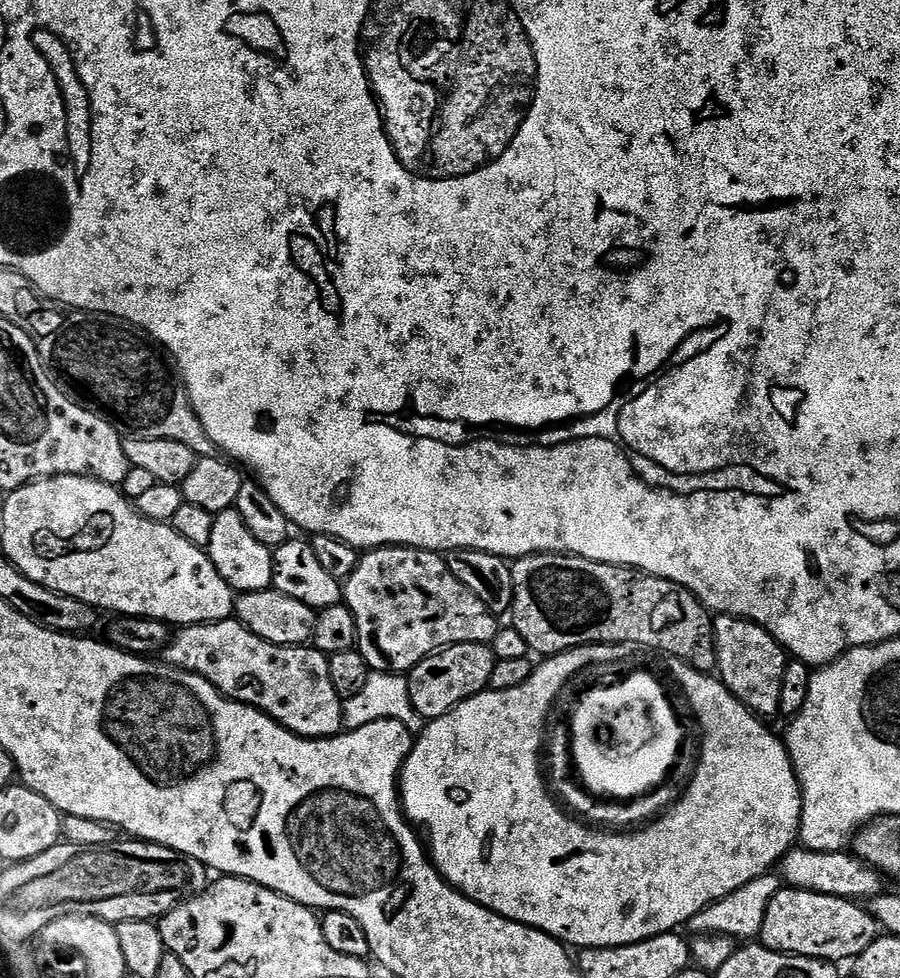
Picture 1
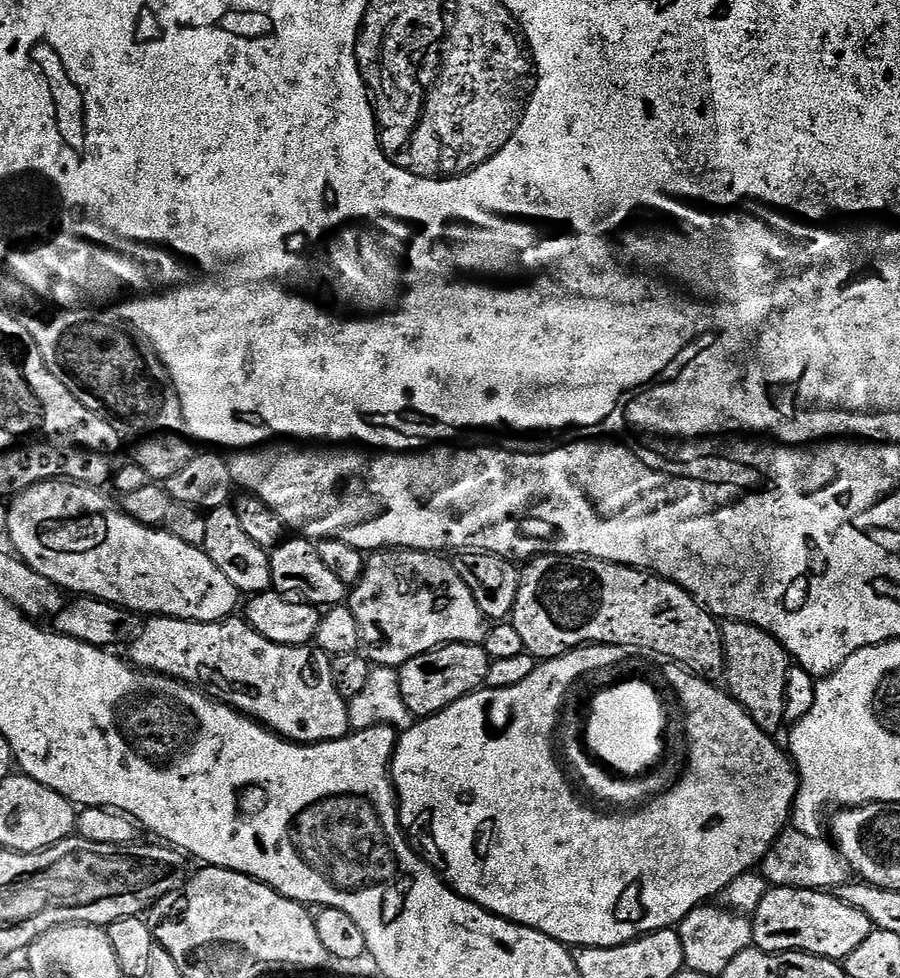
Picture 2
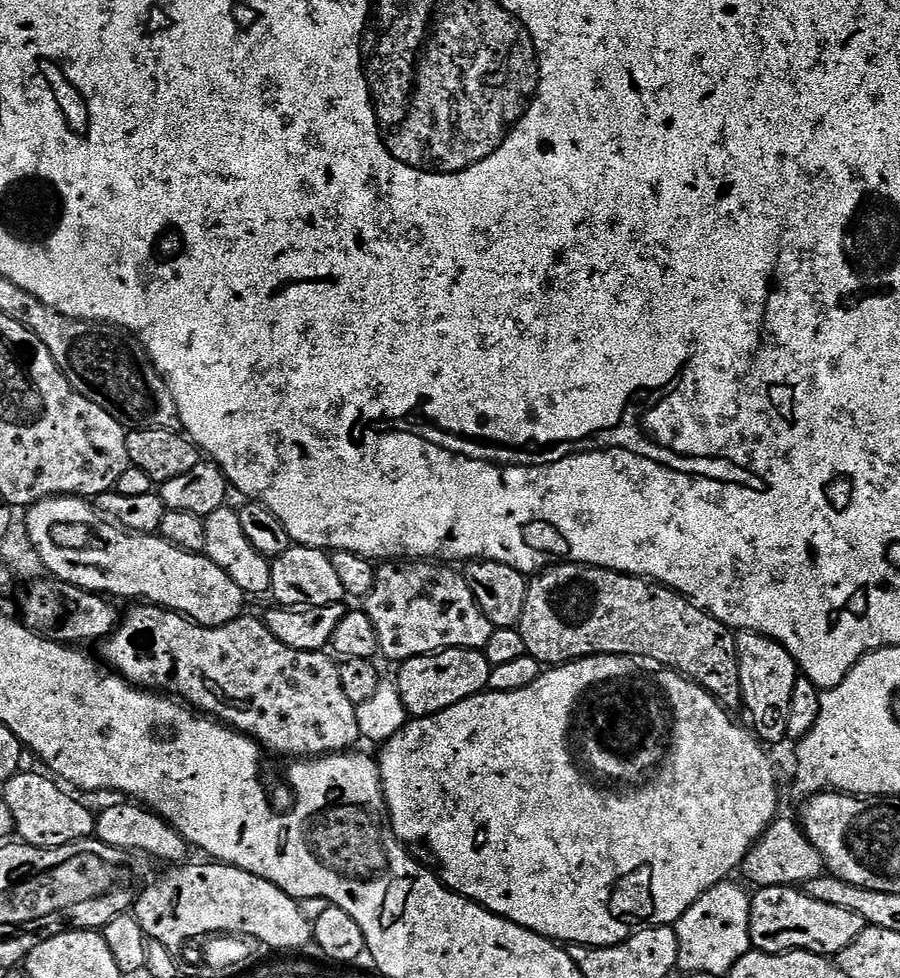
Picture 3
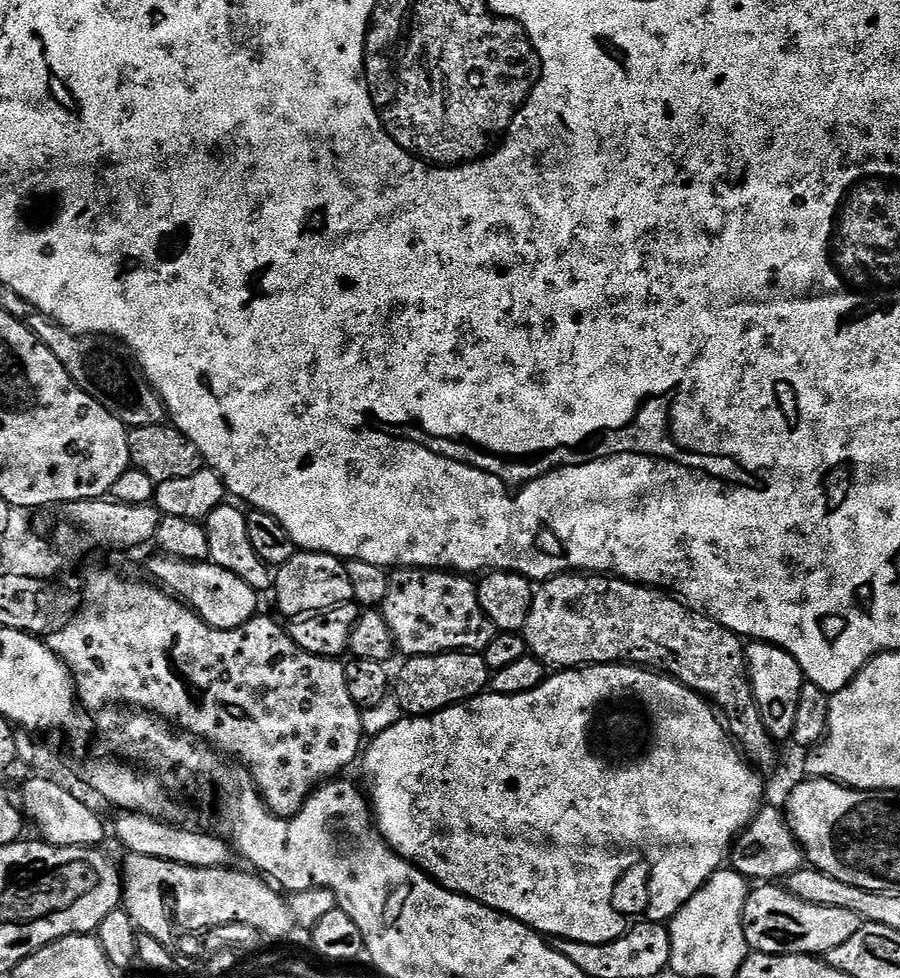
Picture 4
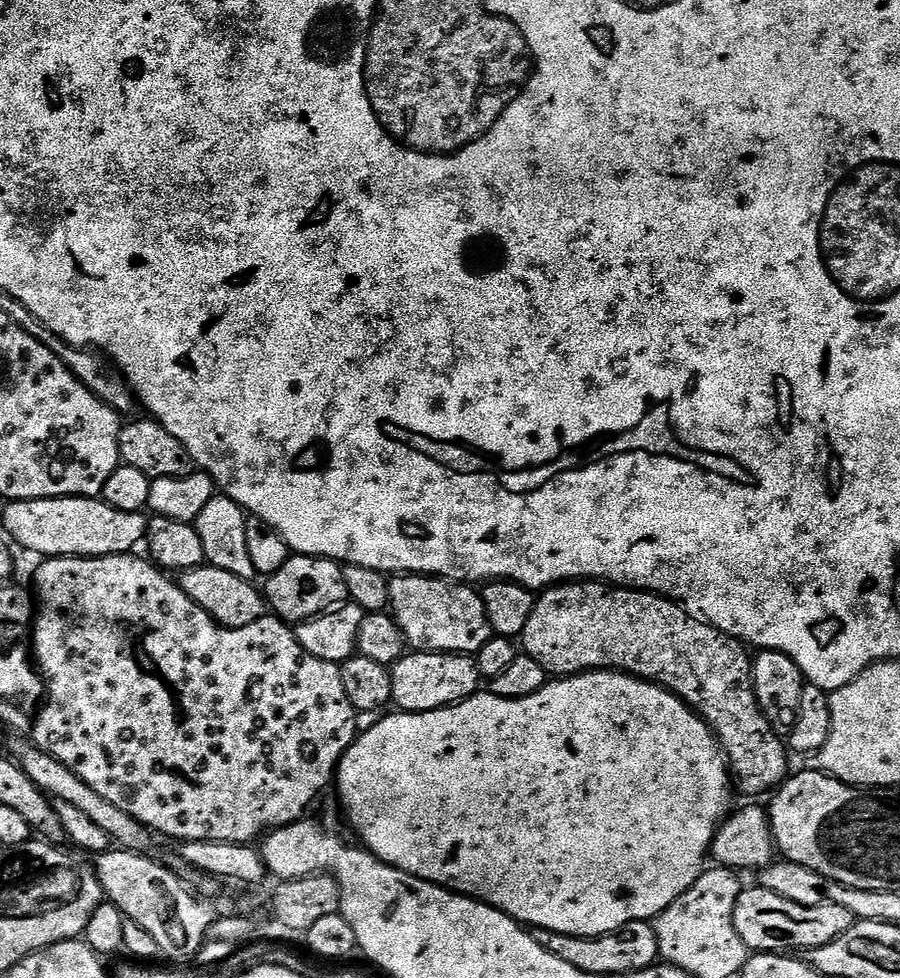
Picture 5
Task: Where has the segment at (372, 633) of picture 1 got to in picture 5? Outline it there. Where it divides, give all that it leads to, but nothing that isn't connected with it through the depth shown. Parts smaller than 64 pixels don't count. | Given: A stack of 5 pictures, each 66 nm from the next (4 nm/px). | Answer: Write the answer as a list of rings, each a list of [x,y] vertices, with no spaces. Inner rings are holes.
[[[396,574],[388,581],[390,586],[390,614],[398,622],[409,647],[417,652],[447,652],[449,654],[475,654],[486,646],[494,633],[486,612],[483,595],[475,587],[455,580],[441,580],[438,576]]]

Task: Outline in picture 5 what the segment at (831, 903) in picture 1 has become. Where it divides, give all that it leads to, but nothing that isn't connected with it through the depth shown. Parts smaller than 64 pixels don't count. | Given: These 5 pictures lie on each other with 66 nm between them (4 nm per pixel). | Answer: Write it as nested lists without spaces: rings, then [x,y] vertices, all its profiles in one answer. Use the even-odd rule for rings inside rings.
[[[759,886],[745,887],[734,906],[734,930],[738,930],[738,938],[742,938],[752,954],[804,954],[809,948],[834,942],[834,938],[846,934],[853,923],[852,912],[843,906],[798,906],[798,902],[778,898],[778,894],[770,894],[770,890]]]

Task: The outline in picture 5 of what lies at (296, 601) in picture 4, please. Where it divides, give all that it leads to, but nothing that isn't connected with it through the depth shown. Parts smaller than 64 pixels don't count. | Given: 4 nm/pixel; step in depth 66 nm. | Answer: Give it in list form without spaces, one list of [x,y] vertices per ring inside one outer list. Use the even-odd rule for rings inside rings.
[[[289,555],[286,566],[273,576],[267,577],[266,604],[279,619],[295,626],[348,600],[344,568],[337,561],[326,560],[322,556]],[[273,608],[273,609],[272,609]]]

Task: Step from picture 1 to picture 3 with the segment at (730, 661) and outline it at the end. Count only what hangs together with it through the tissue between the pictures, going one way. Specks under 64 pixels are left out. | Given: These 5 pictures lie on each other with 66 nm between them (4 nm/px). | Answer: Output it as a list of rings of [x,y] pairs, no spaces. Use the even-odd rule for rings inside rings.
[[[740,632],[736,636],[736,661],[740,675],[740,699],[748,711],[750,727],[765,745],[785,743],[790,726],[790,697],[798,679],[796,659],[777,640],[757,632]]]

